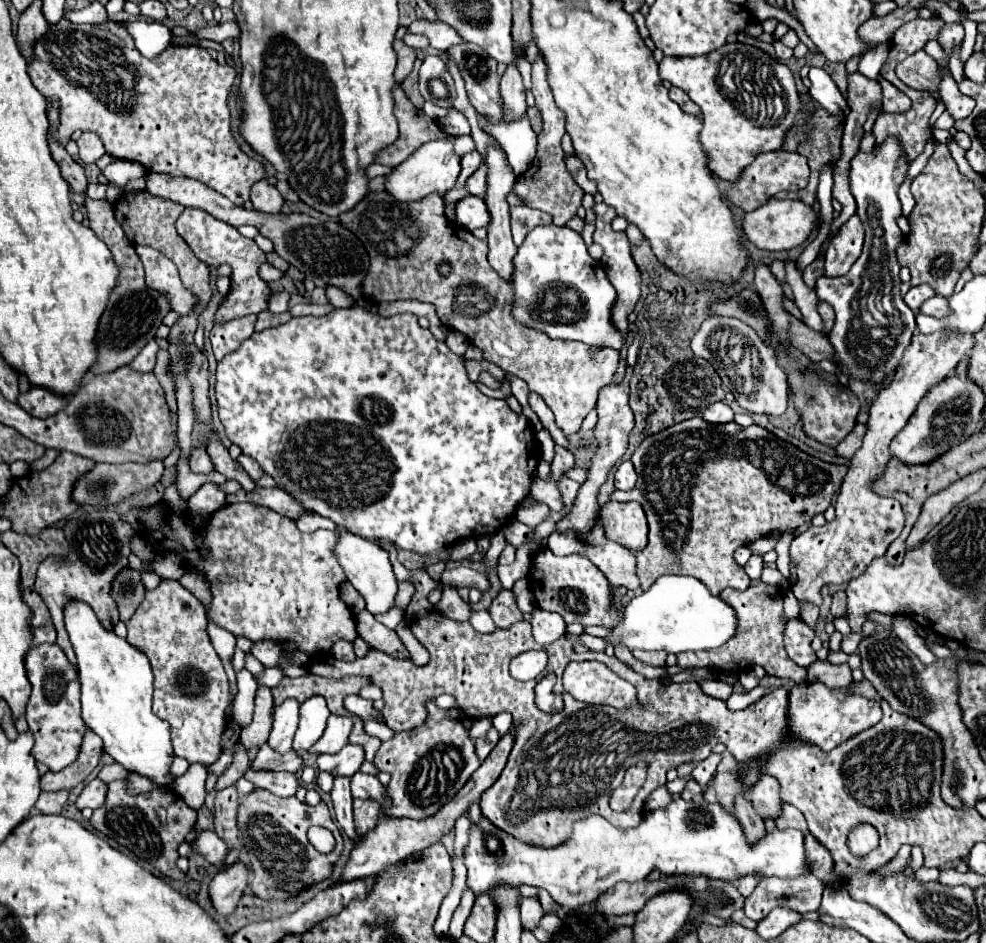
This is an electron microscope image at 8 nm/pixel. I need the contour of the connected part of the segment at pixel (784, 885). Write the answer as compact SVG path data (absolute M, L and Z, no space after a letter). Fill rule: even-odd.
M816 878L762 880L744 902L744 912L754 922L768 916L776 906L788 906L800 914L818 910L824 884Z

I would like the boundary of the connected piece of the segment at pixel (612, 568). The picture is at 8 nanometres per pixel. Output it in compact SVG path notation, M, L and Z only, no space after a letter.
M596 522L596 526L592 528L590 534L576 534L576 532L558 534L558 532L554 532L548 538L548 548L550 546L552 546L552 552L556 556L568 556L568 554L574 554L574 552L584 554L586 558L592 560L592 564L596 564L602 570L602 574L608 578L608 582L612 586L626 586L628 590L640 588L640 582L636 578L636 558L634 558L634 552L630 552L628 548L624 548L624 546L608 540L604 536L604 530L602 530L600 522Z

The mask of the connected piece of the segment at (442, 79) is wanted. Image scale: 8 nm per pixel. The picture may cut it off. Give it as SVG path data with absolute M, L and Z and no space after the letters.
M426 56L420 66L420 94L424 100L442 106L452 108L452 102L456 98L454 92L454 80L448 72L446 62L440 56Z

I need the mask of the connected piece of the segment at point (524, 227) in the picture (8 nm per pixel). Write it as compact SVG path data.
M510 210L512 214L512 236L514 236L514 244L520 246L526 238L526 234L540 224L550 224L552 218L542 212L542 210Z

